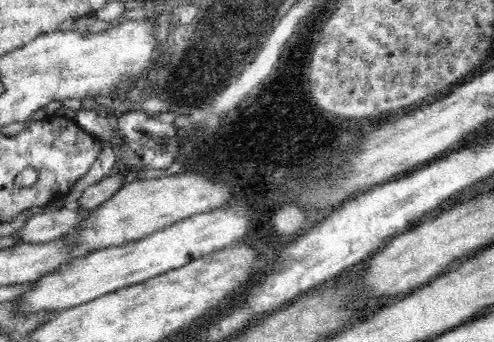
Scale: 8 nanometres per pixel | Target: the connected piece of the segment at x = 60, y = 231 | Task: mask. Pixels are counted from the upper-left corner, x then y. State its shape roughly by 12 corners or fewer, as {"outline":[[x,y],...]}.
{"outline":[[65,207],[30,216],[19,243],[48,243],[75,230],[88,213]]}

